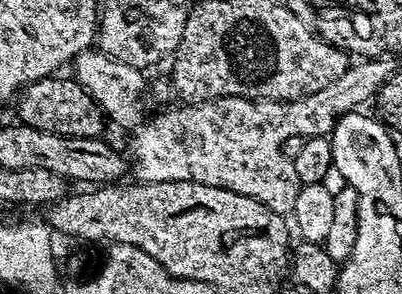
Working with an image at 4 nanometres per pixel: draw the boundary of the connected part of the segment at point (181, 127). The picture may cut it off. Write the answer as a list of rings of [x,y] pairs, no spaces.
[[[366,59],[355,67],[347,68],[346,74],[336,83],[302,97],[299,101],[250,101],[246,97],[216,97],[212,101],[183,104],[183,109],[170,109],[158,118],[147,120],[133,130],[130,141],[129,160],[132,173],[138,181],[164,183],[166,180],[190,180],[192,183],[204,183],[208,187],[224,187],[236,191],[236,195],[248,195],[273,213],[293,214],[296,207],[296,195],[302,185],[296,179],[296,167],[293,160],[282,152],[284,139],[290,136],[290,129],[298,129],[301,134],[306,129],[314,129],[314,117],[306,117],[310,109],[350,109],[357,110],[354,101],[369,102],[376,90],[382,85],[384,72],[377,60]]]

